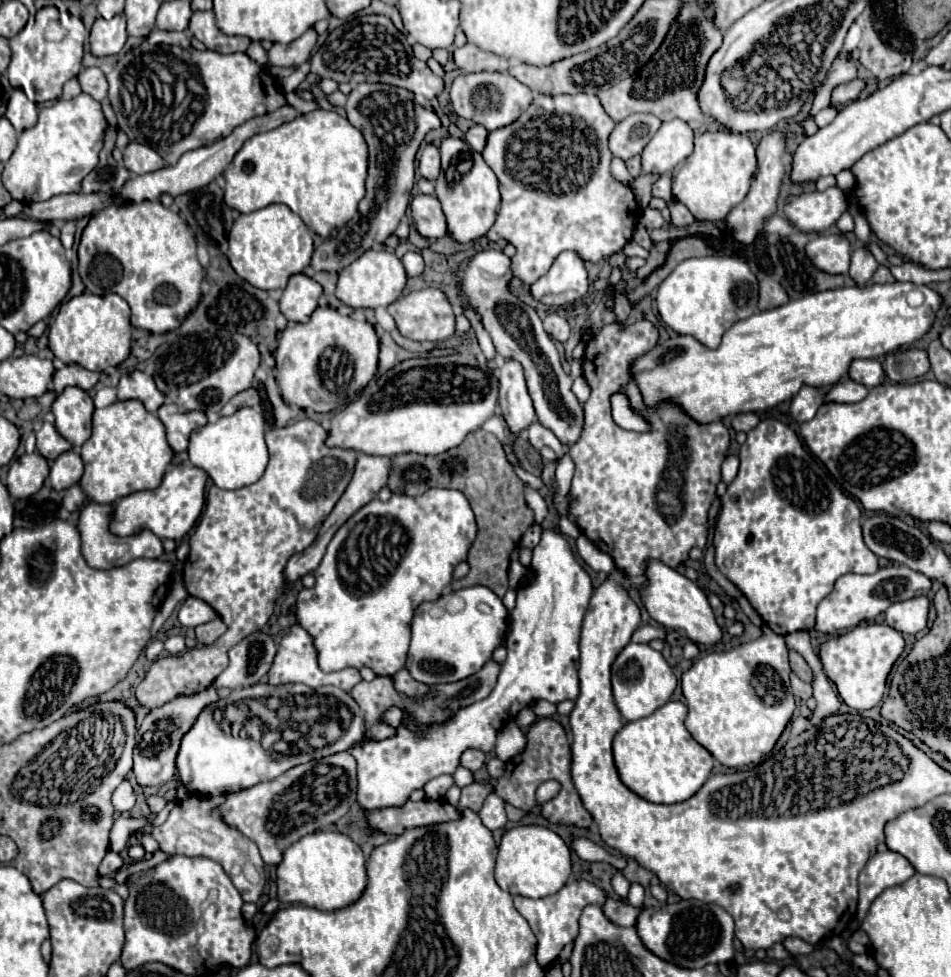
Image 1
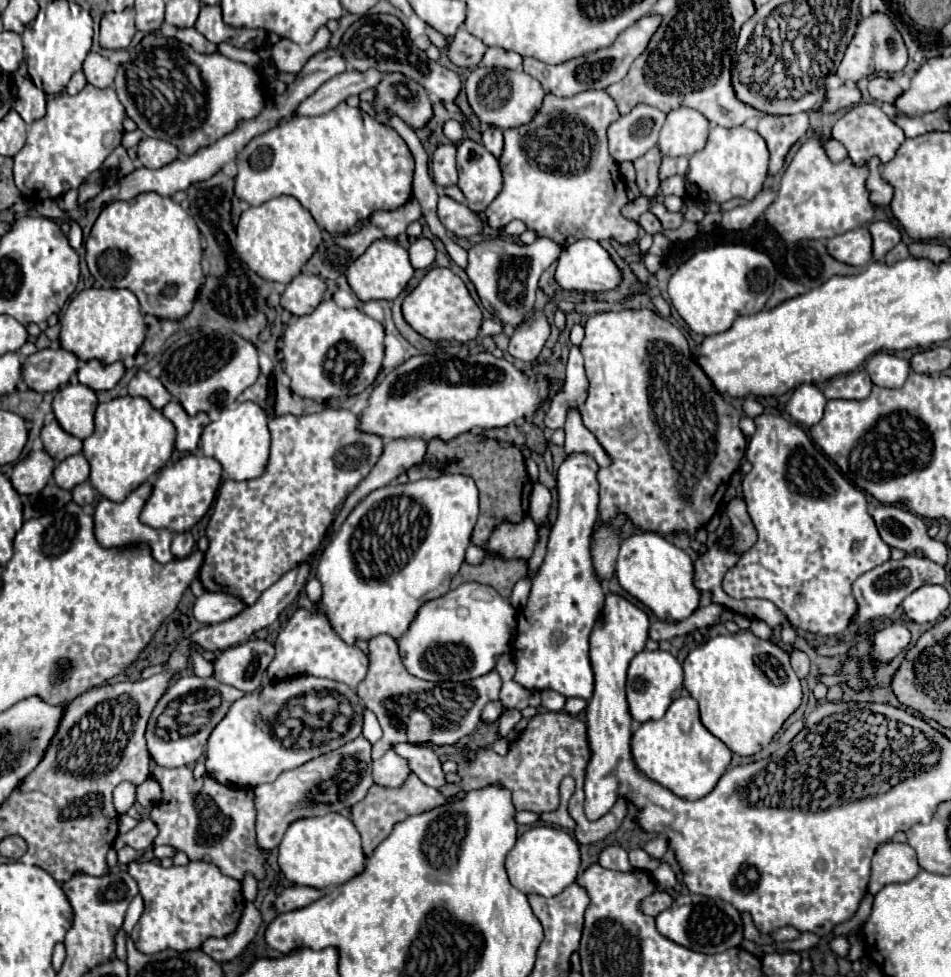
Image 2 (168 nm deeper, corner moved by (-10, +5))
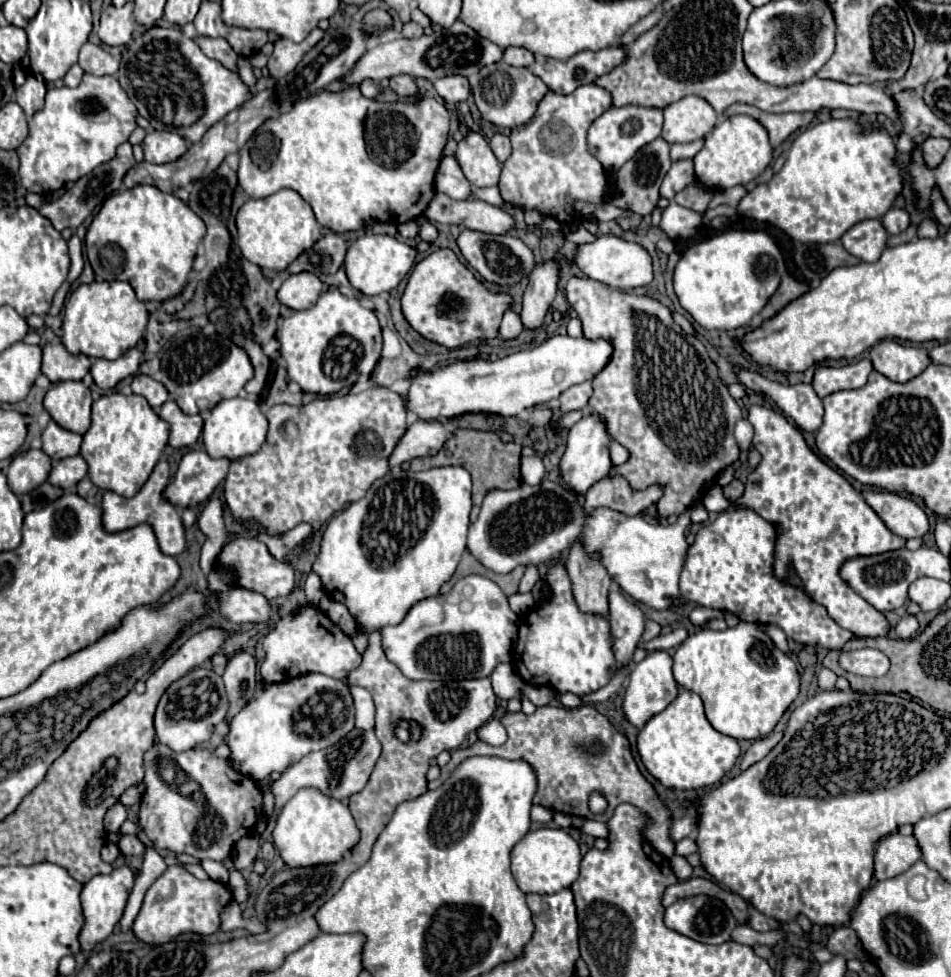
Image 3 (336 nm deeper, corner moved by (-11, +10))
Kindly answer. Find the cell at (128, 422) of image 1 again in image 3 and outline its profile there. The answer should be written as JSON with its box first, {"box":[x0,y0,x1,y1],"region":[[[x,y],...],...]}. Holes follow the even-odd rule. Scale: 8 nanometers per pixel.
{"box":[81,393,169,497],"region":[[[121,393],[103,395],[93,403],[91,427],[83,435],[81,445],[81,455],[89,465],[89,479],[99,489],[113,491],[121,497],[133,497],[143,487],[159,457],[163,455],[167,439],[169,423],[151,409],[145,397],[125,397]]]}

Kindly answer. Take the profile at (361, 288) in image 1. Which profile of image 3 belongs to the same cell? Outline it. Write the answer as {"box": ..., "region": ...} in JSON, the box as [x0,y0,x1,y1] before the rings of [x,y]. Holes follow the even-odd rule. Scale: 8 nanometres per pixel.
{"box":[345,231,429,295],"region":[[[366,231],[363,237],[359,237],[357,241],[353,241],[349,245],[347,257],[345,257],[345,271],[347,271],[347,277],[349,277],[351,285],[355,289],[359,289],[363,295],[381,295],[385,291],[397,289],[401,279],[415,265],[417,252],[426,251],[429,247],[429,243],[421,241],[415,249],[415,247],[399,241],[397,237],[389,237],[389,235],[380,235]]]}

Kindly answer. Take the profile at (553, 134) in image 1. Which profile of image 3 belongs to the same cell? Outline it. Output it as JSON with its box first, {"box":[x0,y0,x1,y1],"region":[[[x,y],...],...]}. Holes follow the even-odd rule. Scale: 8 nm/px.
{"box":[497,83,613,227],"region":[[[595,83],[581,85],[581,89],[575,89],[569,95],[559,95],[549,91],[539,103],[535,117],[527,125],[511,133],[513,151],[501,167],[501,179],[497,185],[505,201],[505,207],[507,209],[519,207],[521,211],[537,211],[543,217],[557,219],[561,225],[575,227],[583,221],[581,213],[575,209],[577,201],[603,205],[609,193],[611,177],[609,171],[599,163],[599,159],[589,151],[587,131],[591,123],[611,107],[613,107],[611,93]],[[551,123],[559,123],[567,127],[569,143],[563,153],[545,151],[545,145],[541,141],[541,131],[545,129],[545,125]]]}

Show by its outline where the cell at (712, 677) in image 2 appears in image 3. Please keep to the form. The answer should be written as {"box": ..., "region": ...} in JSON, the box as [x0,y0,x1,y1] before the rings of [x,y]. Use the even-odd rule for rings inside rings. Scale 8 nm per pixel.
{"box":[673,621,799,741],"region":[[[739,621],[725,631],[699,629],[673,655],[675,681],[699,693],[709,723],[737,741],[767,737],[799,695],[797,665],[775,647],[757,623]]]}

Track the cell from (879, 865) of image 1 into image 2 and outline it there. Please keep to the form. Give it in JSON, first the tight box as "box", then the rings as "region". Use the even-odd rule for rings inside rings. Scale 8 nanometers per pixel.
{"box":[868,842,920,894],"region":[[[886,842],[882,844],[874,858],[872,858],[872,874],[868,892],[876,894],[886,884],[894,882],[908,882],[920,872],[916,852],[910,844],[898,844],[898,842]]]}

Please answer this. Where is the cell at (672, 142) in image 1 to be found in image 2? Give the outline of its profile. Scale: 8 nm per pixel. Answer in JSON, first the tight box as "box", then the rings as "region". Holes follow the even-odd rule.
{"box":[658,108,708,156],"region":[[[692,108],[668,112],[660,130],[658,148],[664,156],[692,156],[704,148],[708,138],[708,120]]]}

